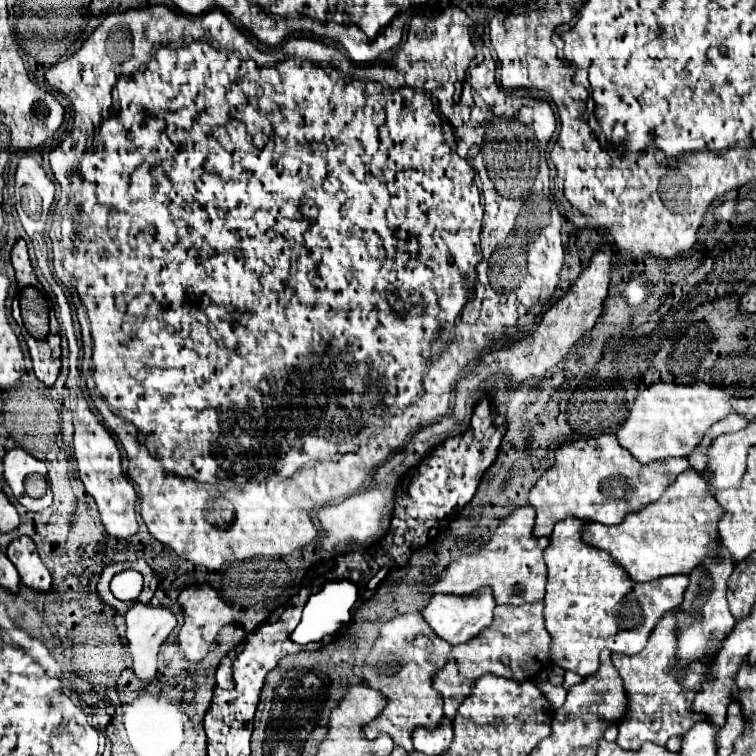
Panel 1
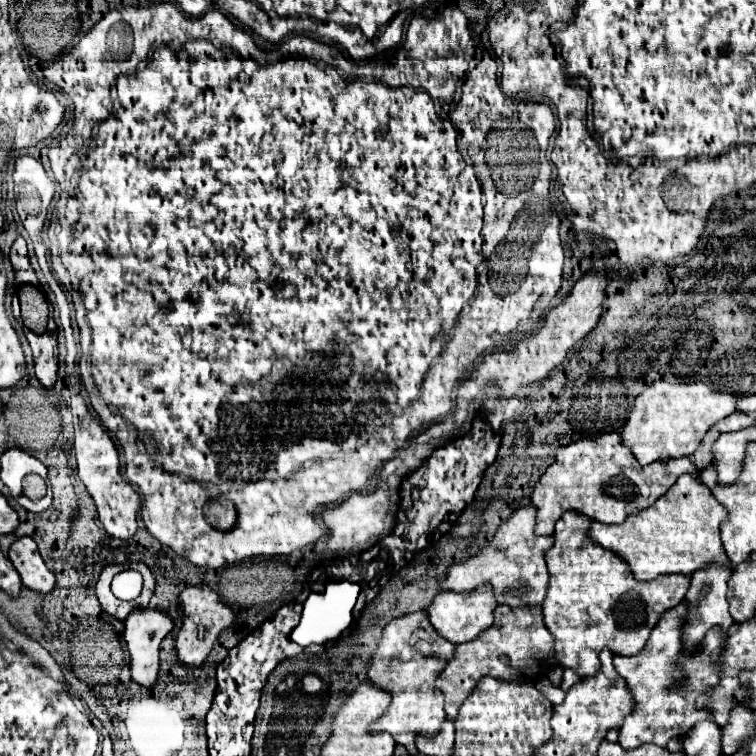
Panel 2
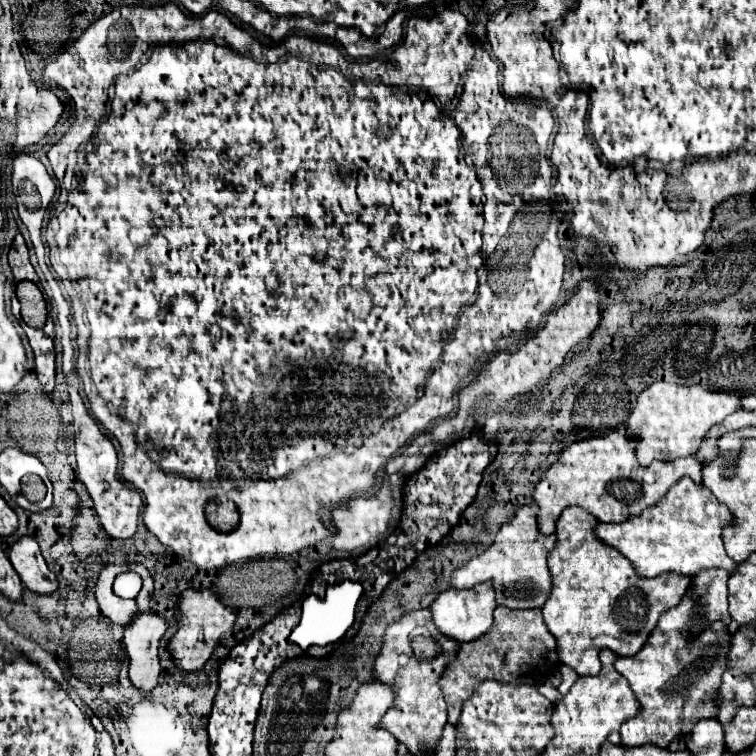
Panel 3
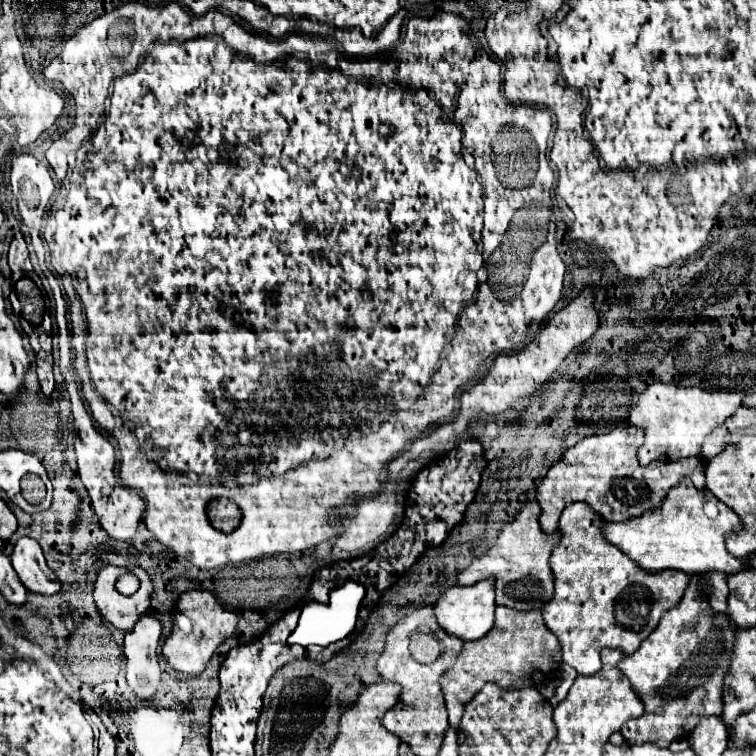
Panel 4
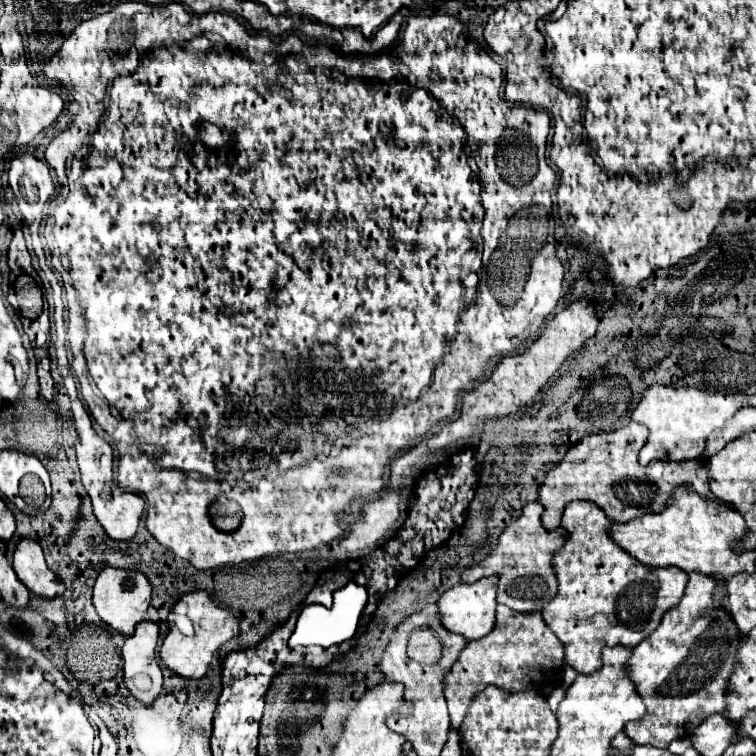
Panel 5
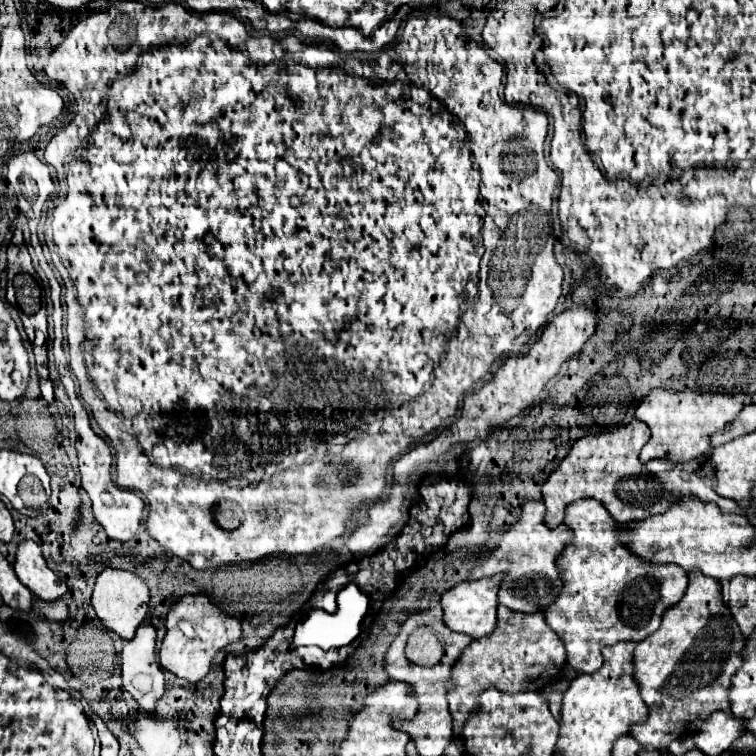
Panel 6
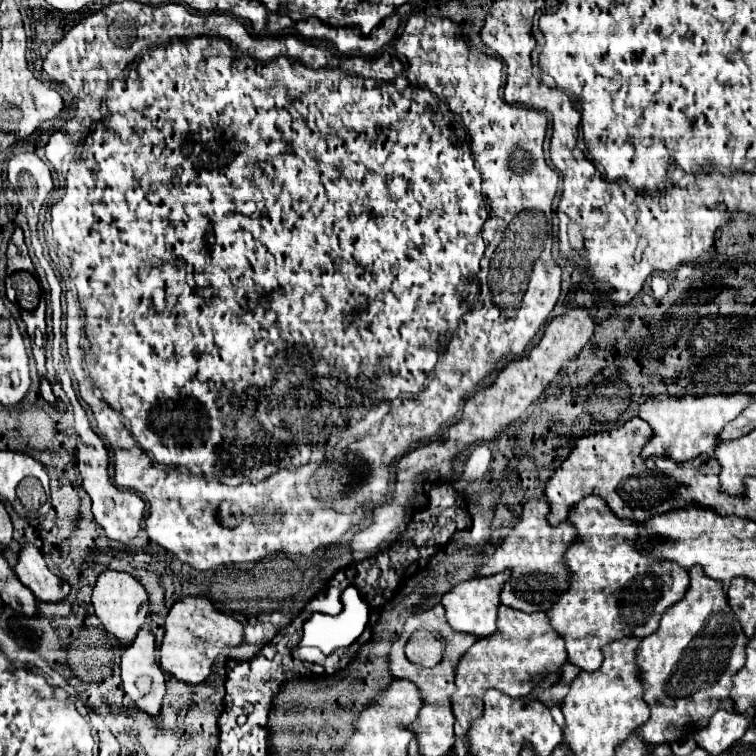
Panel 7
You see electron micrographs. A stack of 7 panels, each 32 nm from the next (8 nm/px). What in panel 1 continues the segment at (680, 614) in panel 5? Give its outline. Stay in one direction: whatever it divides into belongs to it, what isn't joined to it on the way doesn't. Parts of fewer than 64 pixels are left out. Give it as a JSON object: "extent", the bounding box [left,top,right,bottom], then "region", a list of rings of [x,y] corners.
{"extent":[612,612,708,750],"region":[[[670,612],[656,624],[646,648],[636,656],[626,656],[620,652],[612,652],[612,662],[618,668],[624,690],[628,694],[626,714],[618,722],[618,738],[616,744],[626,750],[640,750],[644,742],[654,742],[664,746],[670,736],[684,736],[692,724],[702,720],[704,716],[692,714],[692,696],[696,696],[696,688],[700,688],[702,676],[708,668],[684,668],[684,672],[676,672],[676,660],[672,660],[672,652],[676,650],[676,612]]]}

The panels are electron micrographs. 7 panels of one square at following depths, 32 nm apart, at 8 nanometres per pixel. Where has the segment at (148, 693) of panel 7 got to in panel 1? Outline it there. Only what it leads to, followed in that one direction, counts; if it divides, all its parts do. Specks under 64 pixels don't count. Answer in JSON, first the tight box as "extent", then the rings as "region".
{"extent":[126,602,176,680],"region":[[[134,602],[126,614],[128,648],[134,660],[134,672],[140,680],[156,676],[156,660],[160,644],[176,628],[176,616],[170,608]]]}

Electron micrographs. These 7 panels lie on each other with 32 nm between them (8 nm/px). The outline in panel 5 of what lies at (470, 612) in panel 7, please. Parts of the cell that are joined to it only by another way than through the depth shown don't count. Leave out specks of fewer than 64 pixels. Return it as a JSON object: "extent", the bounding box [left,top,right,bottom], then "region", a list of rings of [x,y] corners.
{"extent":[438,578,496,640],"region":[[[484,578],[476,584],[456,584],[454,588],[446,590],[438,600],[438,614],[440,622],[448,632],[460,634],[470,640],[478,640],[486,636],[494,628],[494,614],[496,614],[496,578]]]}

